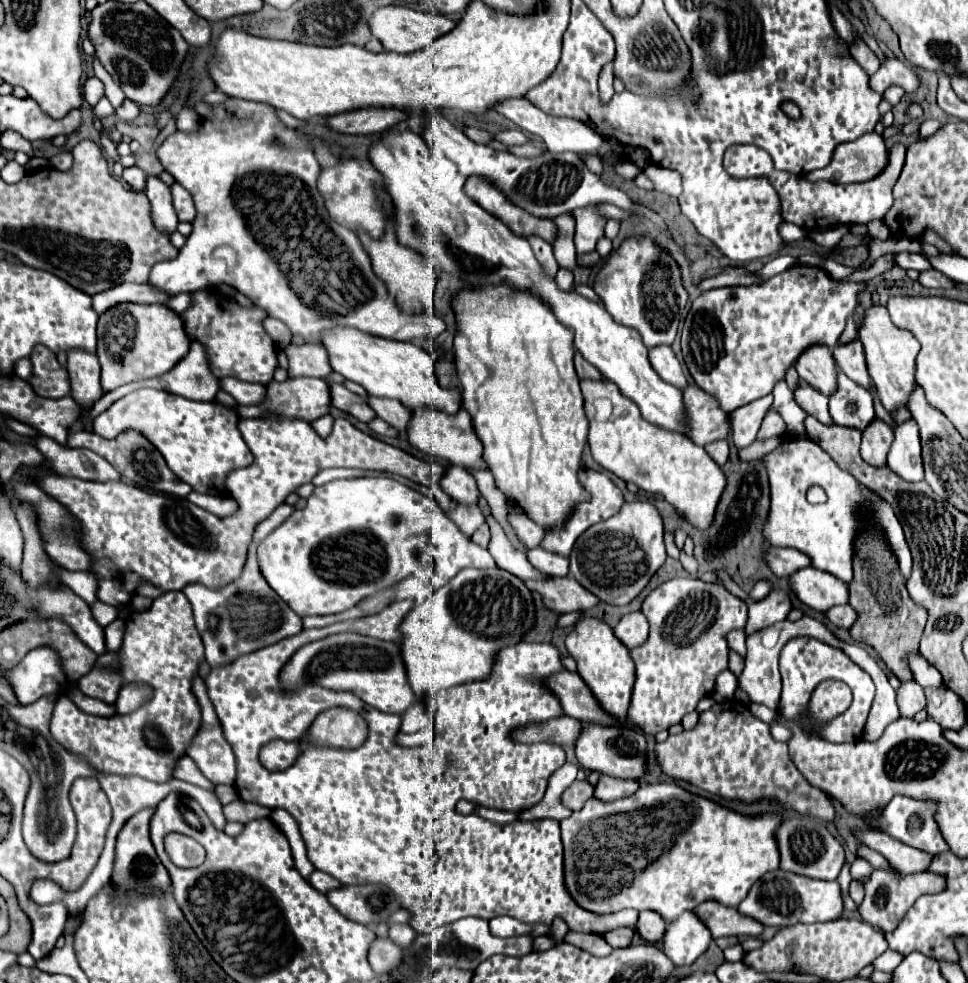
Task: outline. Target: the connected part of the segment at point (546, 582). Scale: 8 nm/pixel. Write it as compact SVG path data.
M554 577L554 579L528 579L524 585L530 591L538 591L542 595L544 607L552 613L574 613L574 611L586 611L598 605L598 597L592 595L588 589L584 589L576 579L566 577Z

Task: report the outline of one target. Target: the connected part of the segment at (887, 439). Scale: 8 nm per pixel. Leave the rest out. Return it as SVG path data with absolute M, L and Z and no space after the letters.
M874 417L868 429L862 431L862 447L860 457L870 465L884 465L888 449L892 445L892 427L882 419Z

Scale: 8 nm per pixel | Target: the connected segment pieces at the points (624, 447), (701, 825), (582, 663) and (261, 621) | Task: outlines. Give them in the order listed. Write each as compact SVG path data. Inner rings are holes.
M582 379L580 389L584 393L584 407L590 421L588 445L594 461L626 483L632 481L648 493L662 495L686 519L690 519L694 527L706 529L712 525L712 513L716 513L716 501L720 499L726 479L722 469L712 461L704 447L692 443L682 433L660 429L658 425L644 421L640 417L640 409L636 409L636 403L628 401L628 397L620 397L620 391L610 381ZM598 397L606 397L614 405L610 419L604 423L594 419L594 399Z
M642 783L634 795L612 803L592 797L580 811L574 811L560 823L564 843L564 885L582 909L598 915L622 909L650 909L670 923L680 913L692 911L708 899L736 907L764 873L778 867L780 855L774 831L780 823L782 819L778 815L746 817L734 813L680 789L676 783Z
M586 617L568 635L566 649L574 657L578 675L592 689L592 695L596 697L600 707L608 715L612 713L612 717L620 723L628 721L628 705L630 705L630 693L634 685L634 665L632 665L632 659L628 657L628 649L616 639L612 627L608 627L600 619Z
M282 503L280 507L276 507L272 511L270 517L266 517L254 529L242 575L236 581L232 581L220 589L210 589L200 583L192 583L192 585L184 587L184 593L192 605L196 629L206 647L206 661L210 663L210 667L228 665L244 653L258 651L262 647L268 647L272 643L286 639L288 635L300 633L300 617L296 613L292 613L292 609L288 609L288 605L270 589L270 585L260 577L260 569L256 565L258 543L266 535L270 535L276 527L280 527L280 523L284 523L292 515L292 511L294 511L292 505Z

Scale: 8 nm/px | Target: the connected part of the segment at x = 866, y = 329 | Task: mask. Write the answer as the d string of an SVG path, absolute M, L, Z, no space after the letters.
M872 305L860 323L858 339L864 345L864 355L868 363L868 373L876 385L878 397L888 411L894 411L898 405L906 405L908 393L916 387L914 371L916 371L916 353L920 351L920 343L912 337L912 333L898 329L884 305Z

